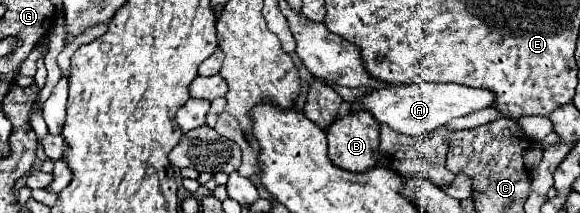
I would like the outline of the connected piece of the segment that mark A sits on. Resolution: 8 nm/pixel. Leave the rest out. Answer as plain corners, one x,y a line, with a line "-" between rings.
408,84
394,88
372,90
360,102
354,102
352,110
368,110
376,120
388,124
392,130
406,136
422,136
432,130
446,126
452,118
462,118
472,112
492,106
496,100
494,92
482,88
470,88
460,84

